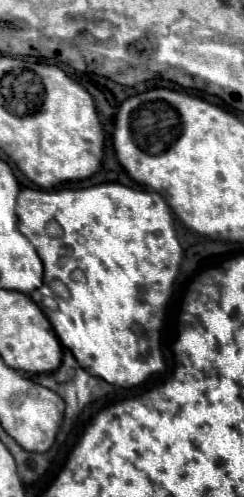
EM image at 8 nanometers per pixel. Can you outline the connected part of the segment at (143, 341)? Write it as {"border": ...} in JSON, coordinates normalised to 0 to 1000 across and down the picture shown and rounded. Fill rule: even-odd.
{"border":[[[418,368],[418,372],[385,372],[385,376],[361,376],[361,380],[328,380],[328,384],[238,384],[238,388],[197,388],[197,384],[164,384],[164,380],[90,378],[82,392],[74,392],[66,433],[74,437],[74,457],[82,465],[123,481],[123,489],[148,497],[172,529],[180,529],[180,577],[205,581],[205,590],[189,590],[180,581],[172,586],[148,586],[131,590],[131,598],[164,610],[164,598],[172,594],[205,594],[213,602],[230,602],[238,610],[238,626],[205,626],[180,618],[246,690],[287,702],[311,718],[311,726],[328,730],[328,738],[385,755],[385,759],[410,759],[426,763],[434,771],[459,771],[459,775],[484,775],[484,779],[557,779],[574,775],[582,767],[598,767],[598,759],[615,751],[648,751],[672,742],[672,718],[664,718],[664,706],[656,706],[656,662],[664,662],[664,642],[672,642],[672,626],[680,626],[680,606],[697,602],[697,590],[705,590],[705,573],[713,573],[713,561],[730,553],[730,541],[738,541],[738,525],[746,525],[746,497],[721,481],[721,465],[713,465],[713,445],[705,445],[705,429],[697,429],[697,416],[680,412],[680,404],[631,388],[631,384],[557,384],[557,380],[533,380],[533,376],[508,376],[492,368]],[[205,449],[230,449],[246,457],[246,469],[238,473],[205,473],[197,469],[197,453]],[[221,573],[262,573],[270,577],[270,594],[238,594]],[[549,654],[582,654],[598,666],[582,670],[549,670],[541,658]]]}

